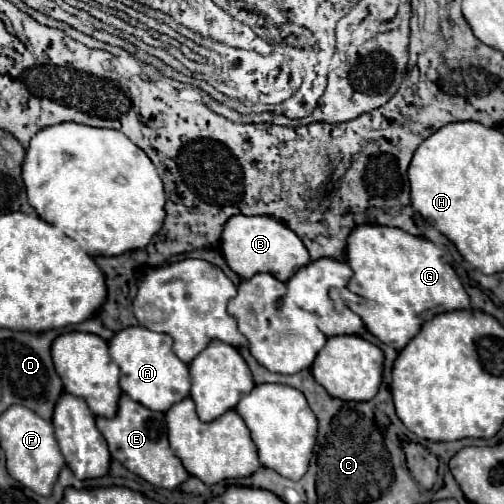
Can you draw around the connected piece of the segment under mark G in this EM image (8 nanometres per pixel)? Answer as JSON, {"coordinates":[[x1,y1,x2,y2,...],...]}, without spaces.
{"coordinates":[[383,225,355,227,347,239,347,263,355,273,347,285,349,291,367,301,351,305,351,309,363,319,369,333,395,351,401,351,421,331,421,325,435,315,471,307,469,295,447,263,443,249,401,229]]}

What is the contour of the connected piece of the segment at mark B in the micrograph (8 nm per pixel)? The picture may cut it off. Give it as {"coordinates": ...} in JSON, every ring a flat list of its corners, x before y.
{"coordinates":[[235,215,227,221,221,237,221,251,227,259,229,267,241,277,251,279,255,273,271,273,275,279,281,279,283,283,295,275,301,267,305,267,311,259,301,243,301,239,285,227,281,221,267,217,267,215]]}

